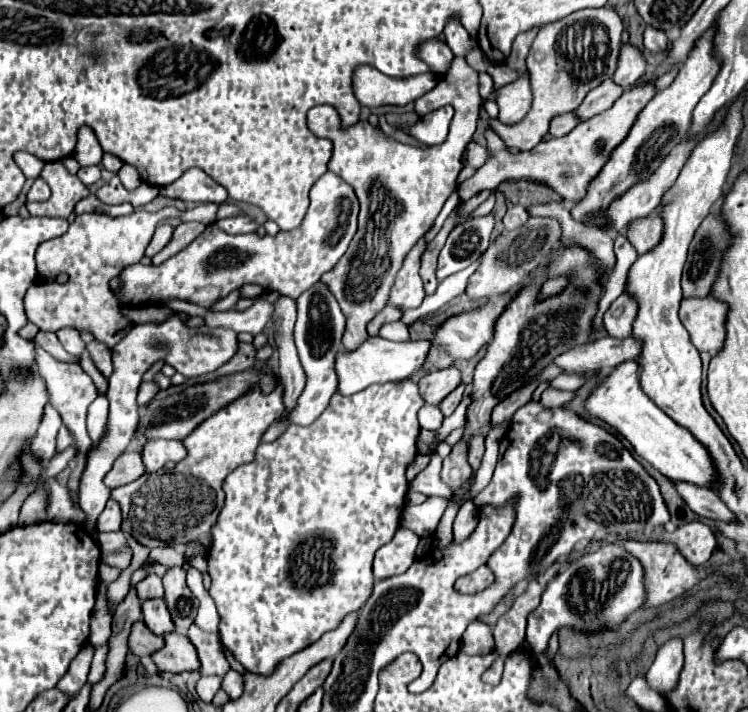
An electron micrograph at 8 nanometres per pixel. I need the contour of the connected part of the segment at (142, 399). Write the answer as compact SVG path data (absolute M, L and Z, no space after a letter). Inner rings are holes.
M151 380L151 382L143 382L141 386L139 386L139 394L137 394L137 404L139 406L145 406L149 400L153 400L155 396L157 396L157 392L159 392L159 386Z

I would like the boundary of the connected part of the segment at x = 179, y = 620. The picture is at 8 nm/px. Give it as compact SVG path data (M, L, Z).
M177 566L169 568L169 572L163 576L163 586L165 586L165 602L173 616L177 632L185 634L187 626L193 624L199 608L199 600L191 594L191 590L185 584L185 570Z

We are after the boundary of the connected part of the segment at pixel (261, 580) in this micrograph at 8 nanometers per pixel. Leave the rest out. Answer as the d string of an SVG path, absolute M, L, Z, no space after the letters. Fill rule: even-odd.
M411 380L391 382L391 384L375 384L375 386L369 386L361 392L345 396L345 398L341 398L341 394L333 394L327 410L317 418L317 422L313 422L311 426L305 426L305 428L297 426L297 424L289 424L289 428L275 442L269 442L269 444L261 442L259 444L253 462L235 468L227 476L225 486L223 486L225 506L219 512L215 526L211 528L213 542L211 542L211 550L209 550L209 576L211 576L209 594L215 600L217 612L221 616L221 622L219 622L221 642L233 654L233 658L237 662L241 662L241 666L245 666L247 672L261 674L261 676L273 674L277 664L283 658L293 656L295 652L303 650L305 646L311 646L313 642L317 642L325 632L335 630L347 614L357 612L371 596L371 590L373 590L373 572L371 572L373 554L393 538L395 530L399 528L401 512L405 506L405 496L409 490L405 470L417 456L417 438L421 432L419 422L417 422L417 412L423 404L425 402L417 392L417 384Z

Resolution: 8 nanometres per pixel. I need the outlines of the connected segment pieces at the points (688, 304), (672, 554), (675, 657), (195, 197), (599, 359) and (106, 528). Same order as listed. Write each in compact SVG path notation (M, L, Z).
M715 296L683 298L679 316L697 350L719 352L725 344L725 320L729 306Z
M625 540L623 542L625 550L631 552L635 558L639 558L639 562L645 568L645 586L647 586L647 602L645 608L659 608L665 602L671 602L673 598L681 596L683 592L691 590L695 584L699 584L703 578L707 578L711 574L711 570L703 570L703 568L695 568L691 566L681 552L677 550L675 544L667 544L667 542L637 542L637 540Z
M671 638L665 642L647 672L647 682L657 692L667 692L677 684L679 672L683 668L683 642L681 638Z
M187 170L177 182L159 188L165 198L177 198L183 202L213 202L223 204L227 200L227 190L215 184L203 170Z
M601 338L597 342L577 346L555 358L555 364L569 374L583 374L587 370L611 372L615 366L627 360L635 360L641 354L641 342L637 338Z
M109 500L97 518L97 532L115 532L121 528L121 510L115 500Z

